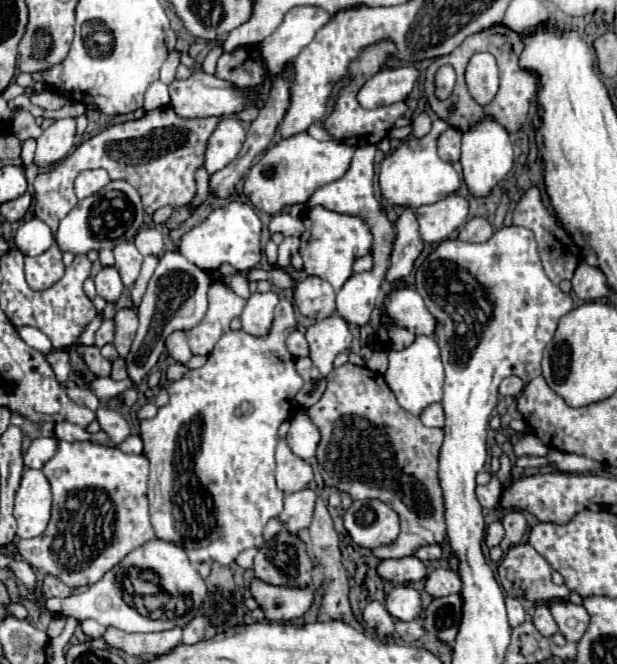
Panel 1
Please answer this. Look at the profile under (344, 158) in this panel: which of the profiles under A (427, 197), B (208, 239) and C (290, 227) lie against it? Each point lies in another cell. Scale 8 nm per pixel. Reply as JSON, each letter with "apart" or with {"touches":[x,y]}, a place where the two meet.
{"A":"apart","B":{"touches":[254,207]},"C":{"touches":[278,213]}}

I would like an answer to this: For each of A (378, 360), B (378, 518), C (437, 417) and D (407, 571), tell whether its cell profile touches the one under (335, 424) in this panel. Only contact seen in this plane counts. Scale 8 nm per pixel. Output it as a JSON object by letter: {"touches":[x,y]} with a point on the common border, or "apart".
{"A":{"touches":[374,371]},"B":{"touches":[389,507]},"C":{"touches":[428,425]},"D":{"touches":[398,557]}}

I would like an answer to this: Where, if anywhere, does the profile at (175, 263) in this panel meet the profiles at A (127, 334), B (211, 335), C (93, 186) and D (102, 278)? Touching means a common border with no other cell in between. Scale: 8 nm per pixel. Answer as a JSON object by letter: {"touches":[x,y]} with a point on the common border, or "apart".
{"A":{"touches":[134,335]},"B":{"touches":[206,307]},"C":"apart","D":"apart"}

